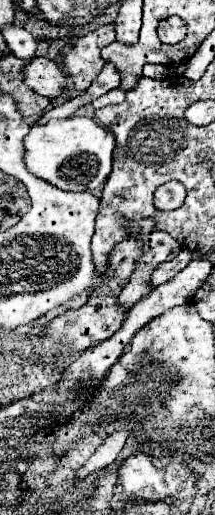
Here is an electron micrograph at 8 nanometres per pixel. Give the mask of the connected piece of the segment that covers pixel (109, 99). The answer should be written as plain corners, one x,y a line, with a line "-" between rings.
115,88
115,90
109,90
107,94
103,94
103,96
95,98
95,100
91,102
91,106
93,106
95,110
99,110
99,108
103,108
103,106
119,104
119,102
123,102
123,100
125,100
125,92
123,92
121,88

